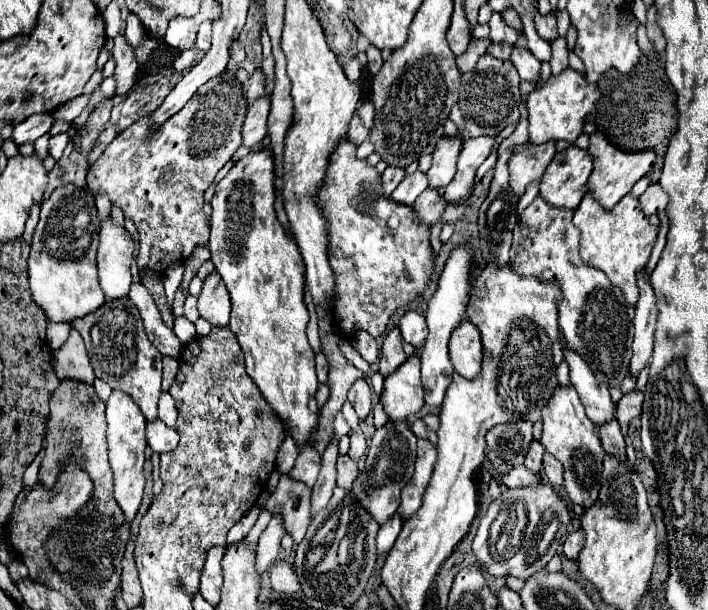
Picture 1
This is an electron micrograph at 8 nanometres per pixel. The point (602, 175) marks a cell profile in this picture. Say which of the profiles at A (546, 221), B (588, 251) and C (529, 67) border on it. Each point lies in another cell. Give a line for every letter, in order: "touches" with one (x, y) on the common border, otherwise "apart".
A: apart
B: touches (601, 205)
C: apart

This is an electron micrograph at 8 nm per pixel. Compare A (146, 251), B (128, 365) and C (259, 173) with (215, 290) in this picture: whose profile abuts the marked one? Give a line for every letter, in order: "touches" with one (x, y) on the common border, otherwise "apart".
A: apart
B: apart
C: touches (228, 293)

